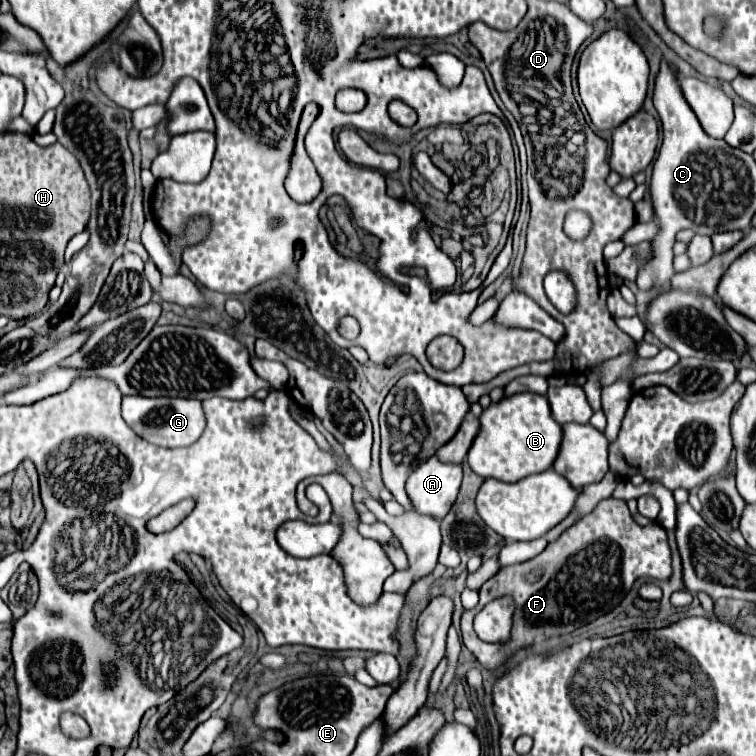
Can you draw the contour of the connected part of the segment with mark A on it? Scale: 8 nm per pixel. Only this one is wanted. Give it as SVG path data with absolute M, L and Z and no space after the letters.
M436 456L422 462L406 482L406 494L412 510L424 516L442 520L452 508L462 482L460 464L444 464Z

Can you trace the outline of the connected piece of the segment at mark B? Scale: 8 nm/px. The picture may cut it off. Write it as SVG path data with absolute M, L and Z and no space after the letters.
M524 392L504 396L480 414L480 430L468 450L470 468L482 478L518 482L526 476L548 470L562 442L562 426L552 418L546 396Z

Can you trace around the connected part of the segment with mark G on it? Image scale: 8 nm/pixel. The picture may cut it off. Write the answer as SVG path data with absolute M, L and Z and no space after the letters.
M124 396L122 398L122 418L124 422L144 440L162 446L178 448L194 444L204 432L204 412L198 400L190 398L146 398L146 396Z

